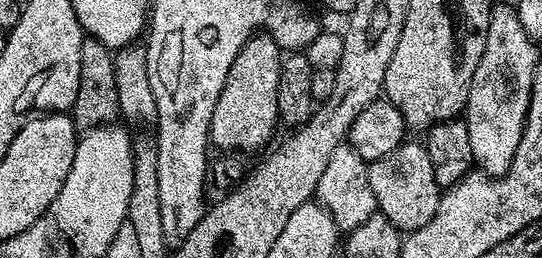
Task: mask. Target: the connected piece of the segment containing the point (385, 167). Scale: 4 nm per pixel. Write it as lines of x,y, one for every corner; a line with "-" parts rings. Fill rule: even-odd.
406,140
396,146
387,156
368,163
371,192
377,201
377,210
397,230
408,232
423,228
433,217
441,203
442,187
435,184
435,170
431,168
431,156
427,156
427,148
420,142

